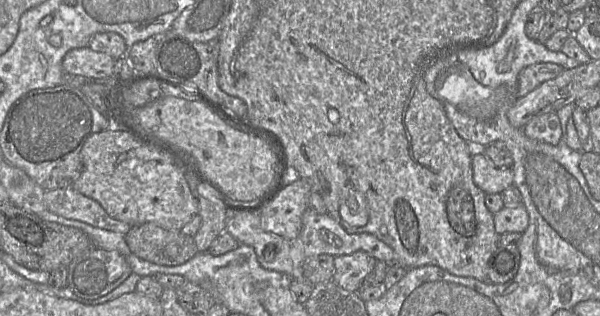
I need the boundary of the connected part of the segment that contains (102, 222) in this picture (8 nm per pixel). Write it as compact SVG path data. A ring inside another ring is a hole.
M71 186L45 190L44 202L48 211L96 228L122 235L126 235L132 228L128 223L111 218L97 201Z

